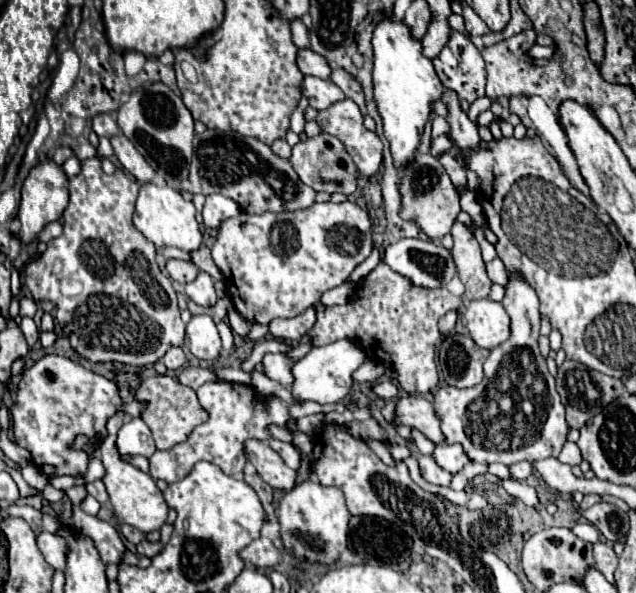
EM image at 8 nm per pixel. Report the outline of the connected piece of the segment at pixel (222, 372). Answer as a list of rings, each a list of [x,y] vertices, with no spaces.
[[[247,337],[244,343],[235,349],[233,354],[229,356],[220,355],[213,369],[218,377],[228,382],[249,385],[251,381],[250,373],[246,373],[240,369],[242,361],[251,355],[255,342]]]

